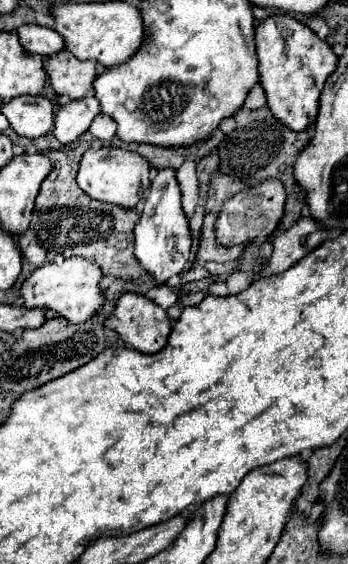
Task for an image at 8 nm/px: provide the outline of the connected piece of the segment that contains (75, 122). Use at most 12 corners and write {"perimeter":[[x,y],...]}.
{"perimeter":[[95,96],[55,112],[53,134],[61,144],[85,134],[101,114]]}

